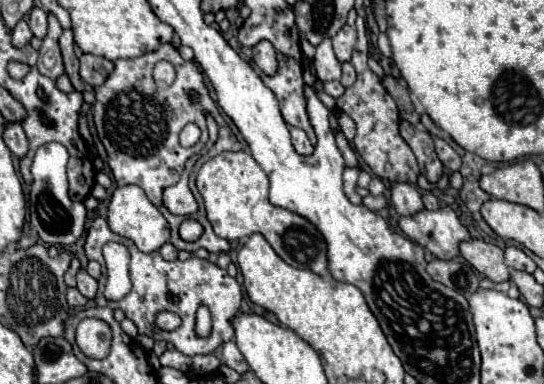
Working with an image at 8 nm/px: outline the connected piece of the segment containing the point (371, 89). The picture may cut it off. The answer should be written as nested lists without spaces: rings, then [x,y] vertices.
[[[358,56],[352,60],[352,66],[358,72],[356,82],[346,88],[344,96],[336,100],[336,108],[344,114],[348,114],[356,122],[356,138],[354,138],[354,148],[358,156],[364,160],[364,164],[370,168],[372,174],[376,174],[382,180],[388,182],[408,182],[416,186],[418,182],[418,162],[410,146],[404,142],[404,138],[398,132],[400,116],[398,116],[398,106],[394,98],[386,92],[382,86],[382,80],[370,70],[368,60],[360,60]]]

